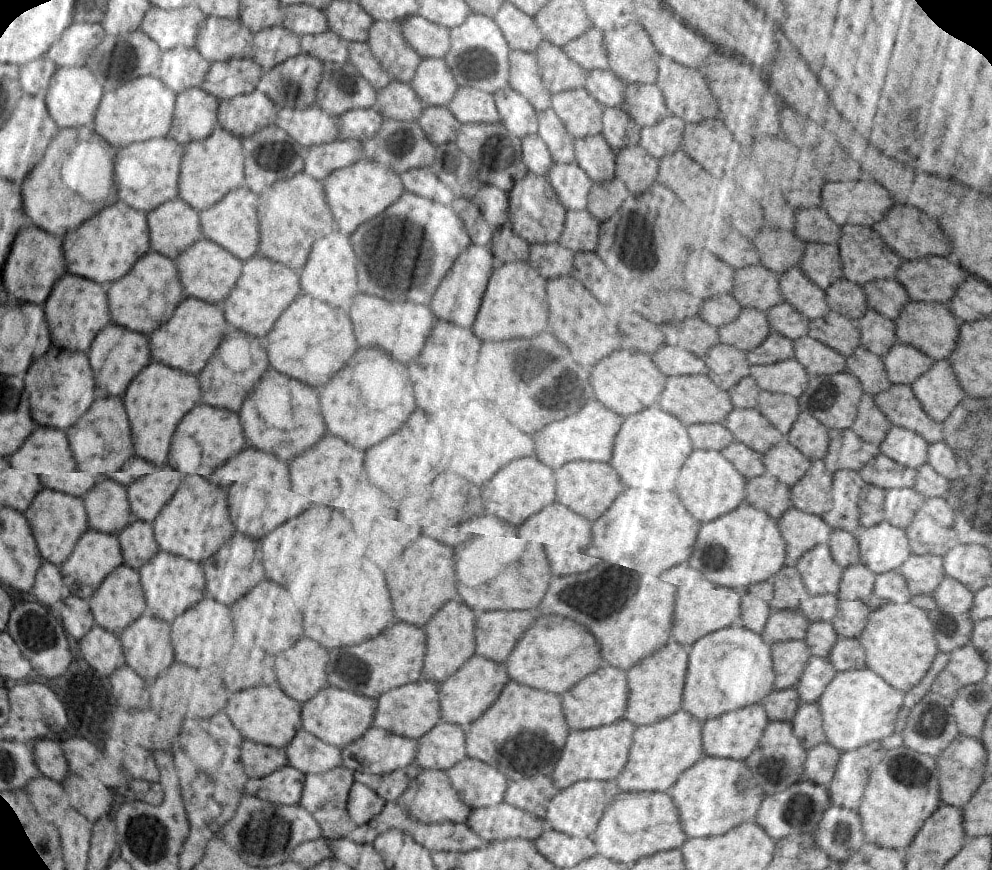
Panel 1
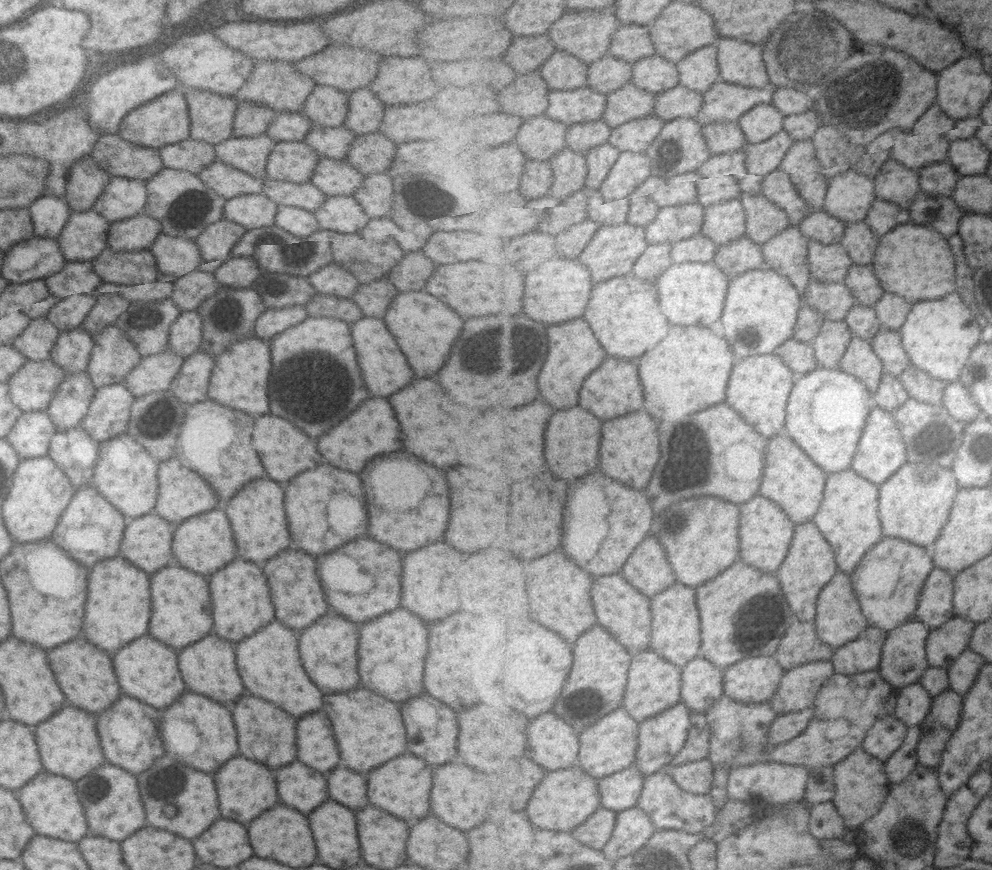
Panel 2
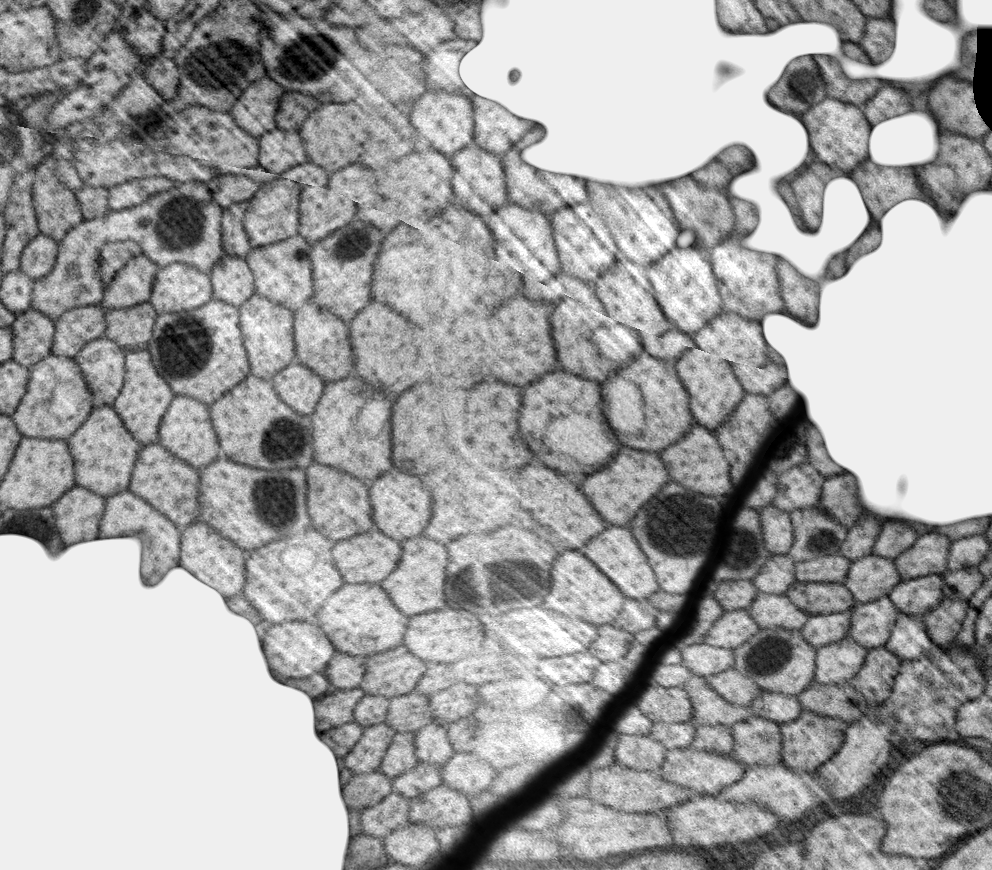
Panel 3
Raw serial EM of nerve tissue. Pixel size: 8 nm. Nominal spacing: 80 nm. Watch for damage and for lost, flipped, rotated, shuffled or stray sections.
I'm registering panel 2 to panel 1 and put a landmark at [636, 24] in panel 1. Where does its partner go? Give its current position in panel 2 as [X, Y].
[266, 59]

